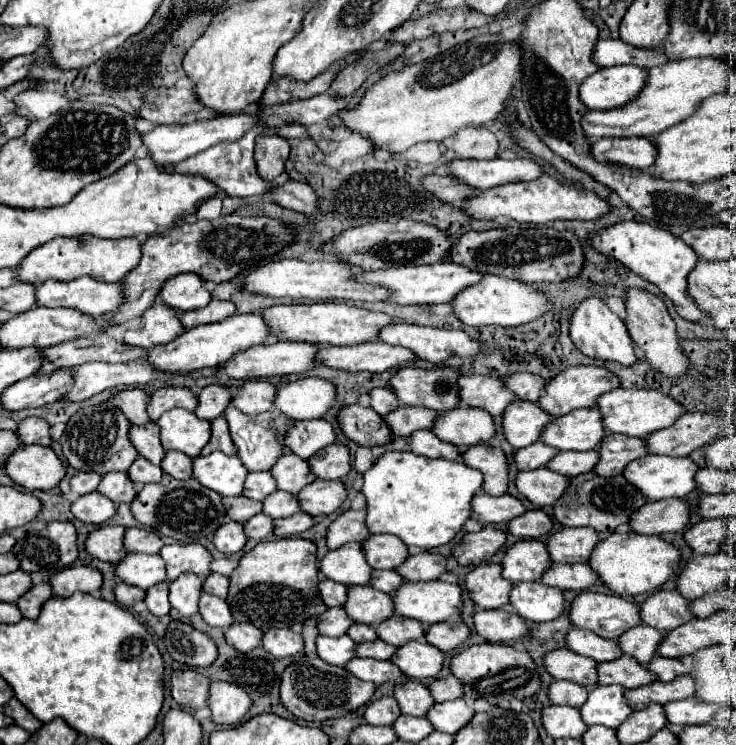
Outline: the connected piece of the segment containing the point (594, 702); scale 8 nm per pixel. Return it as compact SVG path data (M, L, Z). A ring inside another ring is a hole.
M620 685L594 687L588 693L588 701L580 707L582 721L586 725L604 725L616 729L632 709L624 699L624 689Z

